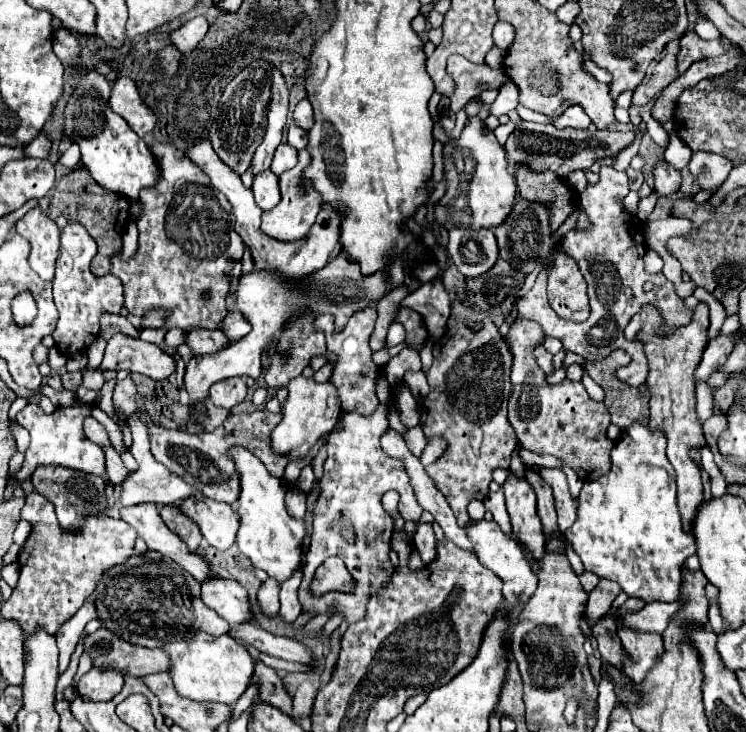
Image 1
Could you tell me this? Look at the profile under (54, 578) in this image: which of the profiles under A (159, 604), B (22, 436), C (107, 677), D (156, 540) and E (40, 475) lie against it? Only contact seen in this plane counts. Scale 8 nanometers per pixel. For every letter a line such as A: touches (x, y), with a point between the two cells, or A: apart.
A: touches (107, 570)
B: apart
C: apart
D: touches (130, 526)
E: touches (56, 515)

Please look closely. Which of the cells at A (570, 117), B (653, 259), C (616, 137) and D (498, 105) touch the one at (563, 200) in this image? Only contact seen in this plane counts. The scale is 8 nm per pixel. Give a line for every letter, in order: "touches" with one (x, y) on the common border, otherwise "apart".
A: apart
B: apart
C: touches (537, 171)
D: apart

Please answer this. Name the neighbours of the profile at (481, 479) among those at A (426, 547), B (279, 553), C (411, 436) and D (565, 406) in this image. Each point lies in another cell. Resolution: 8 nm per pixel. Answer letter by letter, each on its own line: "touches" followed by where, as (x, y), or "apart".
A: apart
B: apart
C: touches (422, 431)
D: touches (509, 394)

